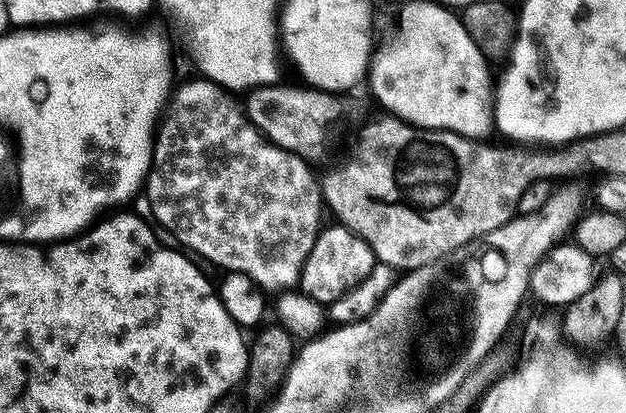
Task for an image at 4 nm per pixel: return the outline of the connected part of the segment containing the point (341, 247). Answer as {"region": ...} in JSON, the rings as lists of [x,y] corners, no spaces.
{"region":[[[342,224],[320,229],[317,240],[309,252],[299,276],[298,289],[308,297],[322,304],[330,304],[345,296],[377,265],[375,253],[352,230]]]}

